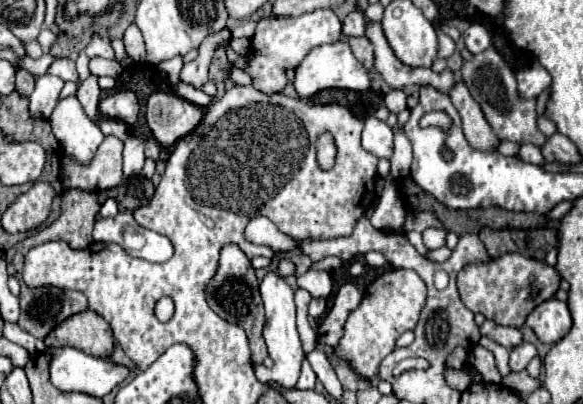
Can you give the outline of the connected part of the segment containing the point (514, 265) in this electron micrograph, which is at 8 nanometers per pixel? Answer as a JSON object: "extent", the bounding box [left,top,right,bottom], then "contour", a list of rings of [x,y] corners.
{"extent":[457,254,559,328],"contour":[[[505,254],[487,264],[469,264],[457,276],[457,286],[463,304],[471,312],[481,312],[485,318],[501,324],[521,328],[529,312],[541,302],[549,300],[559,288],[559,274],[543,262],[525,258],[521,254]]]}

